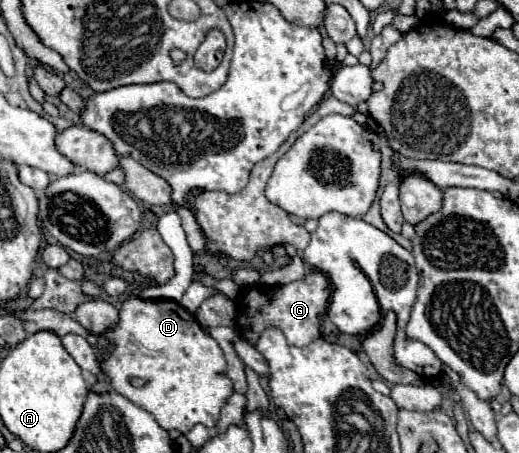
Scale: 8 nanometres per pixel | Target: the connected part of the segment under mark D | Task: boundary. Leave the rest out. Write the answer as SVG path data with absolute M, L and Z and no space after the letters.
M128 297L122 307L120 307L120 323L108 331L102 337L90 335L78 321L70 319L68 315L52 309L42 309L42 311L22 311L18 317L24 321L24 327L28 333L38 333L38 331L52 331L56 335L66 335L66 333L76 333L84 335L94 347L104 351L104 373L110 377L110 387L136 403L138 407L144 407L160 427L166 431L180 431L188 433L196 423L202 423L206 427L214 427L220 415L220 409L224 403L234 395L234 383L226 375L226 361L222 355L222 349L218 343L200 327L200 323L194 319L192 313L188 313L184 307L180 307L176 301L146 301L140 297Z

